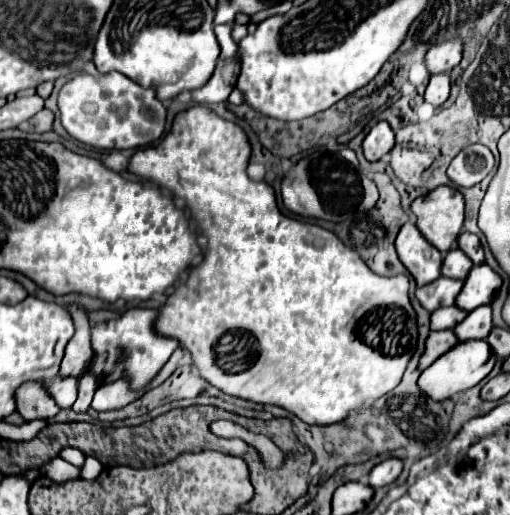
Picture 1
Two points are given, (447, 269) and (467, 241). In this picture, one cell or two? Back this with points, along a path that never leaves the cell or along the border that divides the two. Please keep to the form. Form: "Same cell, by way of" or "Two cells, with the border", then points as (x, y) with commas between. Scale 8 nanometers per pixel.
Two cells, with the border (458, 248), (463, 250), (475, 265)

